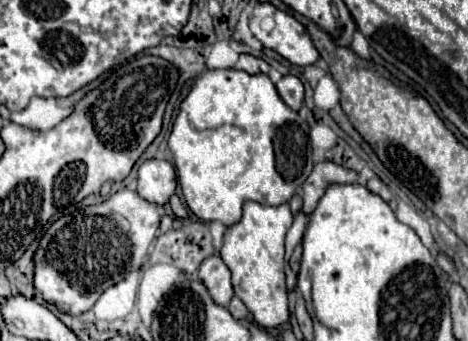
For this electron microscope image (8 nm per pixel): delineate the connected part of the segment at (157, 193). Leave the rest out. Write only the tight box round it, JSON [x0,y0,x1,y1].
[137,160,177,206]

